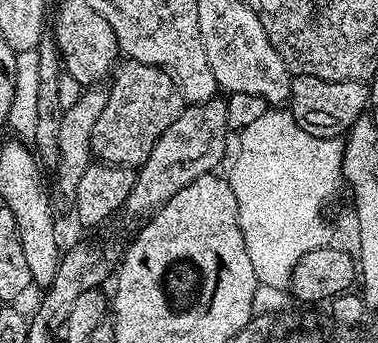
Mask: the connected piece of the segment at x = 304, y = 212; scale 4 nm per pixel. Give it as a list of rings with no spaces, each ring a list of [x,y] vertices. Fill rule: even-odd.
[[[268,110],[265,114],[261,114],[261,118],[257,118],[257,122],[253,122],[250,126],[245,126],[245,130],[238,133],[237,140],[239,140],[239,153],[236,154],[235,161],[231,164],[229,179],[233,186],[233,198],[237,198],[237,218],[241,226],[241,234],[245,238],[245,254],[249,254],[249,262],[253,265],[253,274],[262,287],[264,284],[267,288],[290,289],[293,266],[297,266],[297,262],[301,262],[301,258],[305,258],[305,254],[309,254],[309,250],[325,248],[332,243],[331,228],[327,225],[326,218],[323,217],[323,211],[326,210],[327,203],[334,198],[339,184],[341,188],[343,155],[347,145],[343,136],[317,138],[313,134],[309,134],[309,130],[301,130],[301,126],[291,117],[290,111],[287,110]]]

